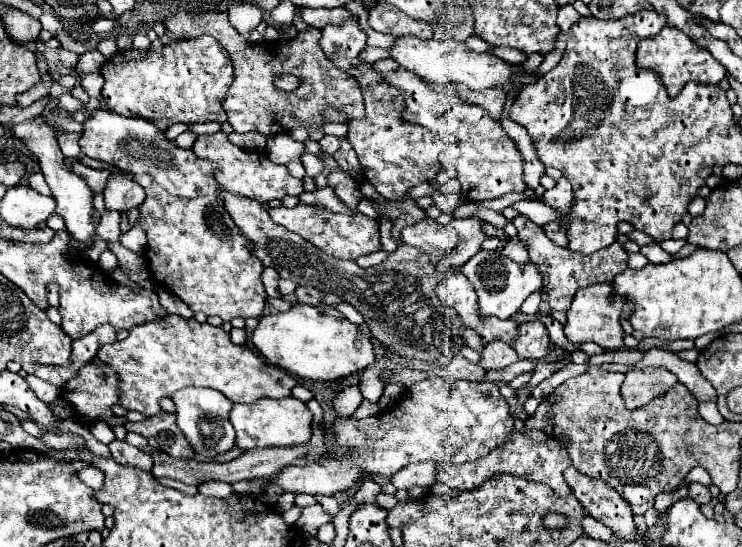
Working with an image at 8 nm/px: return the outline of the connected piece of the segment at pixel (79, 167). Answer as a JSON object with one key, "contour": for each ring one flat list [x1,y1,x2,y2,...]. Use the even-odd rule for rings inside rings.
{"contour":[[75,161,71,169,73,169,73,173,81,175,94,192,101,192,105,189,105,185,107,185,107,177,109,177,107,171,97,171,97,169,85,167,81,161]]}

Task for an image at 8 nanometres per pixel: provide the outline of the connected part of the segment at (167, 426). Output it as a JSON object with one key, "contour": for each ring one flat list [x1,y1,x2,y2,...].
{"contour":[[161,411,159,415,153,415,141,423,127,423,127,431,143,435,149,445,157,451,165,451,171,457,183,457,191,459,193,449,187,445,183,433,175,425,175,415]]}

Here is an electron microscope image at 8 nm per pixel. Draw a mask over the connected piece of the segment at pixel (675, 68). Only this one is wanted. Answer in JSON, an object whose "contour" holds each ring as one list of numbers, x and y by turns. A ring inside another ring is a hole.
{"contour":[[663,27,655,37,643,39,637,47,637,65,643,69,655,71,661,81,667,87,669,97,677,97,685,83,697,81,697,83,707,83,707,85,717,85,721,79,725,79,725,69,719,61,713,59,713,55,707,49,701,49,699,45,693,45,689,41,689,35,681,33,675,27]]}

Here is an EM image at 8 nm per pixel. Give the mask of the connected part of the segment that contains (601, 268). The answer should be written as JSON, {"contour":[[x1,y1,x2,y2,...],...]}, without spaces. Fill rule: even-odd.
{"contour":[[517,215,515,219,511,219,511,223,517,227,517,237,519,243,527,247,531,261,537,265,537,269,543,275,543,301,557,311,567,311,571,305,573,295,577,293,577,289,581,287,589,287,593,283,611,283,613,277,617,273,623,273,629,267,629,253,625,251,623,243,615,241,613,245,599,249,591,255,585,253,577,253,571,251,569,247,557,247,553,245,553,241,545,235,543,227,529,221,525,215]]}

